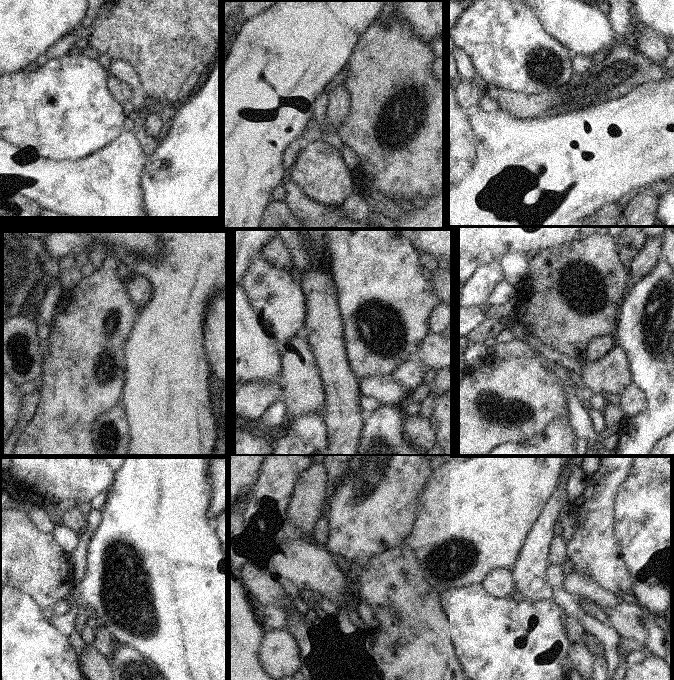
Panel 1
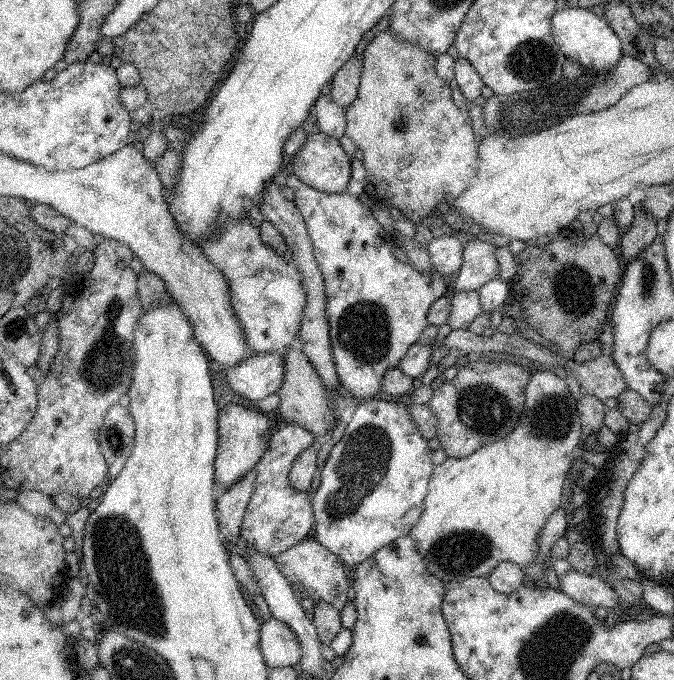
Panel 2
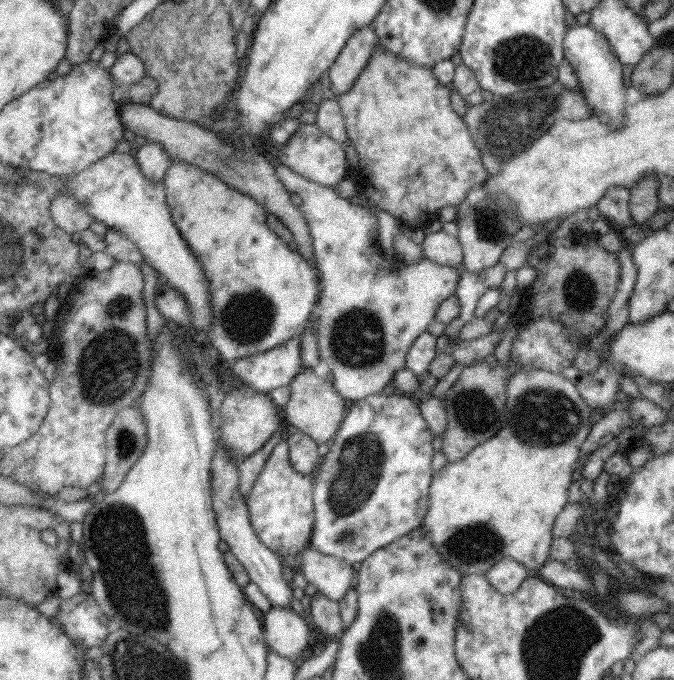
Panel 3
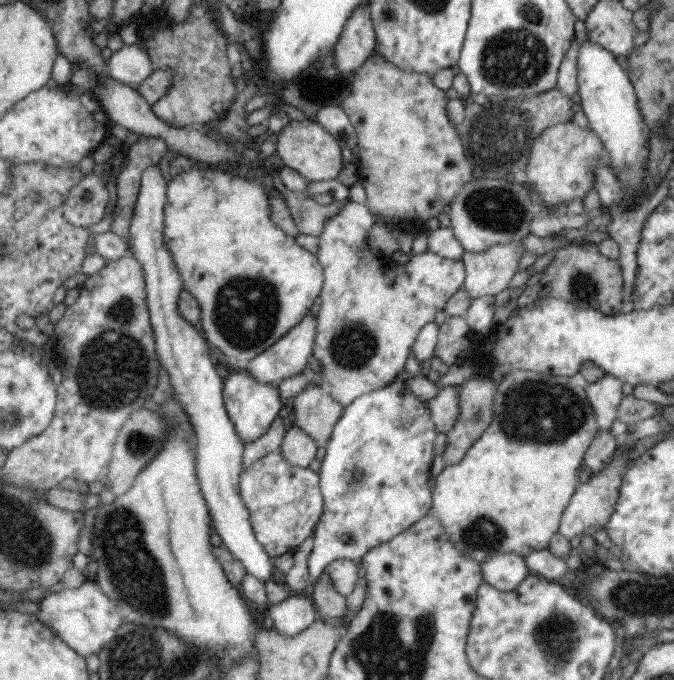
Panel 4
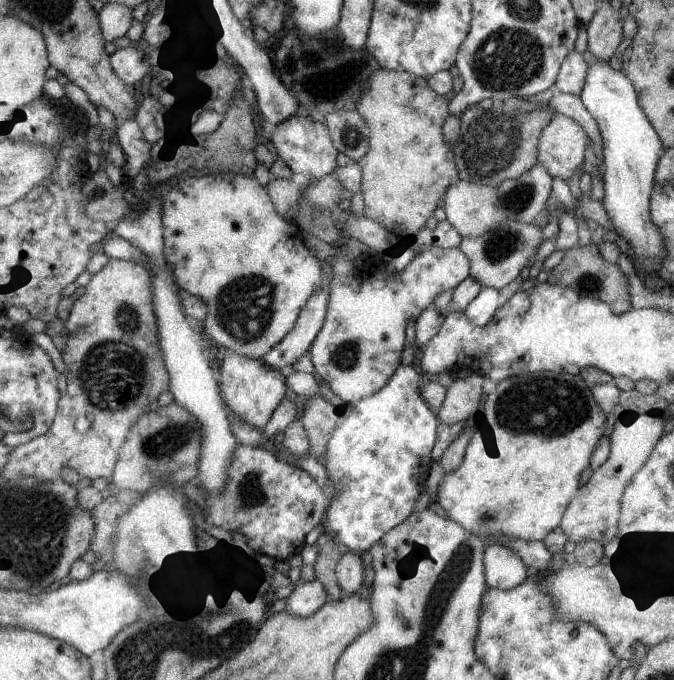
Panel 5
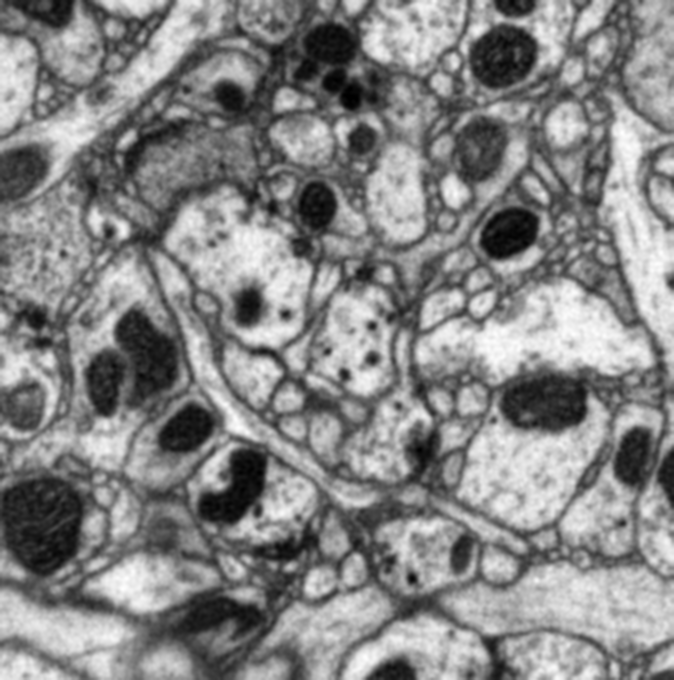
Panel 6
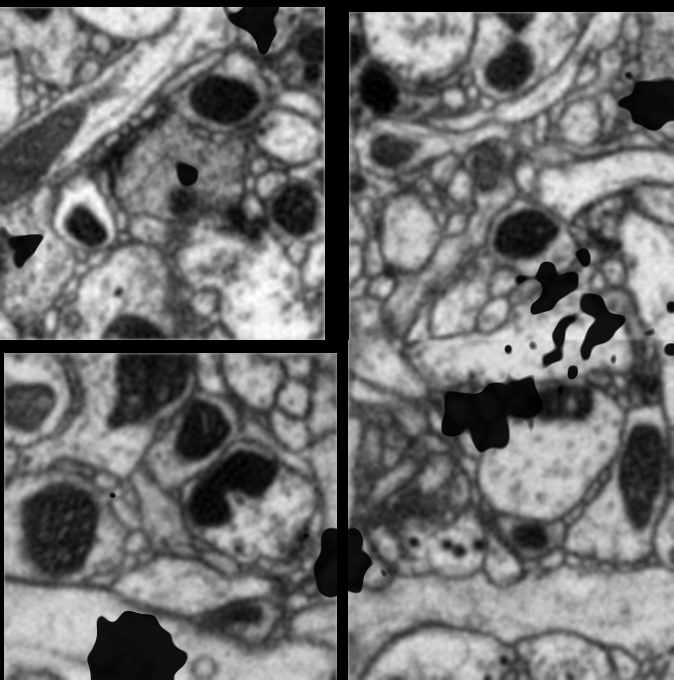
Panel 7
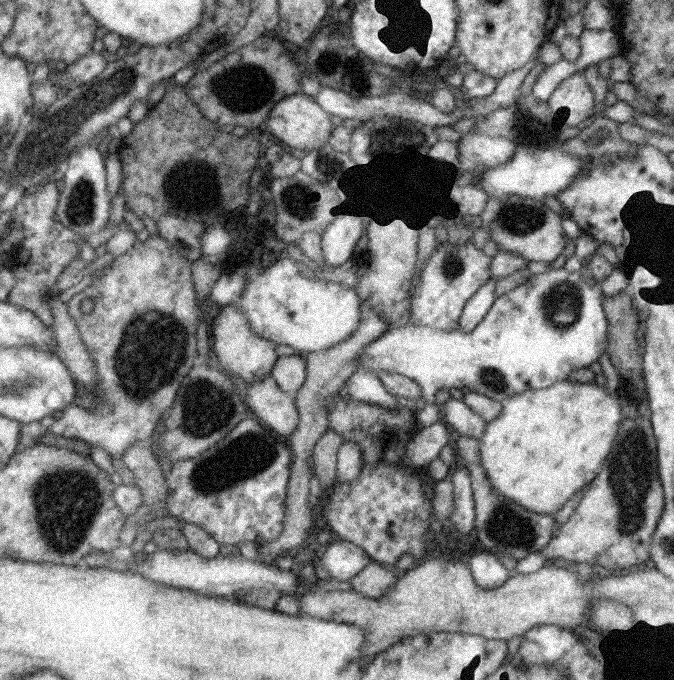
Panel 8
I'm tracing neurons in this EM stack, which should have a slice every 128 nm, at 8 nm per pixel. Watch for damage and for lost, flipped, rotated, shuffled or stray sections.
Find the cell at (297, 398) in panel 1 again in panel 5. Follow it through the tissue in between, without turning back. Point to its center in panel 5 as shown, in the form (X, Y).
(320, 419)

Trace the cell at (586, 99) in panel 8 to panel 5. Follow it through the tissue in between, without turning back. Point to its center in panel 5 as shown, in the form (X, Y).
(561, 146)

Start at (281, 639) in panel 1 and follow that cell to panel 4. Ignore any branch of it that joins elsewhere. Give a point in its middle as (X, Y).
(296, 613)

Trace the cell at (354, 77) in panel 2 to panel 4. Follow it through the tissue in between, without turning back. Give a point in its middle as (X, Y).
(357, 42)

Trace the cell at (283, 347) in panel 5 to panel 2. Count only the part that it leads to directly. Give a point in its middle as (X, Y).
(260, 376)

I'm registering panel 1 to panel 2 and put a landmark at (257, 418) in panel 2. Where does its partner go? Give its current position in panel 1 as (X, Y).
(268, 422)

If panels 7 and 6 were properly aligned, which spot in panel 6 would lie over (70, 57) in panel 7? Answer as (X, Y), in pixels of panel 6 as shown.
(83, 51)

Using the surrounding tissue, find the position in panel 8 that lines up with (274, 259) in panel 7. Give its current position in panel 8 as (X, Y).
(287, 253)

